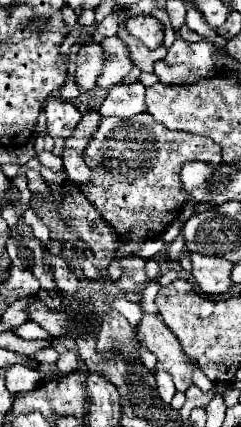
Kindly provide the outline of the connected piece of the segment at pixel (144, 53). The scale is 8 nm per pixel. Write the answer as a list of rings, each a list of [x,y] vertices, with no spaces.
[[[120,26],[120,30],[118,30],[118,38],[122,38],[122,40],[126,42],[126,46],[130,48],[130,58],[134,60],[134,64],[136,64],[142,72],[150,72],[150,74],[152,74],[156,60],[158,60],[158,58],[164,58],[164,54],[166,54],[166,48],[164,48],[164,46],[160,46],[160,48],[156,48],[156,50],[148,50],[146,46],[142,46],[140,40],[134,40],[132,36],[126,36],[124,26]]]

